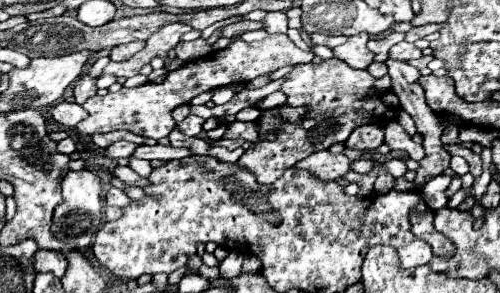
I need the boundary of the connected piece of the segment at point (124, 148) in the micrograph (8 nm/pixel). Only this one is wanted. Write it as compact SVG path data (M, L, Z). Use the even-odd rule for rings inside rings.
M117 141L113 145L109 145L109 149L105 149L105 157L109 159L123 159L123 157L131 157L131 153L135 151L137 145L129 143L129 141Z

